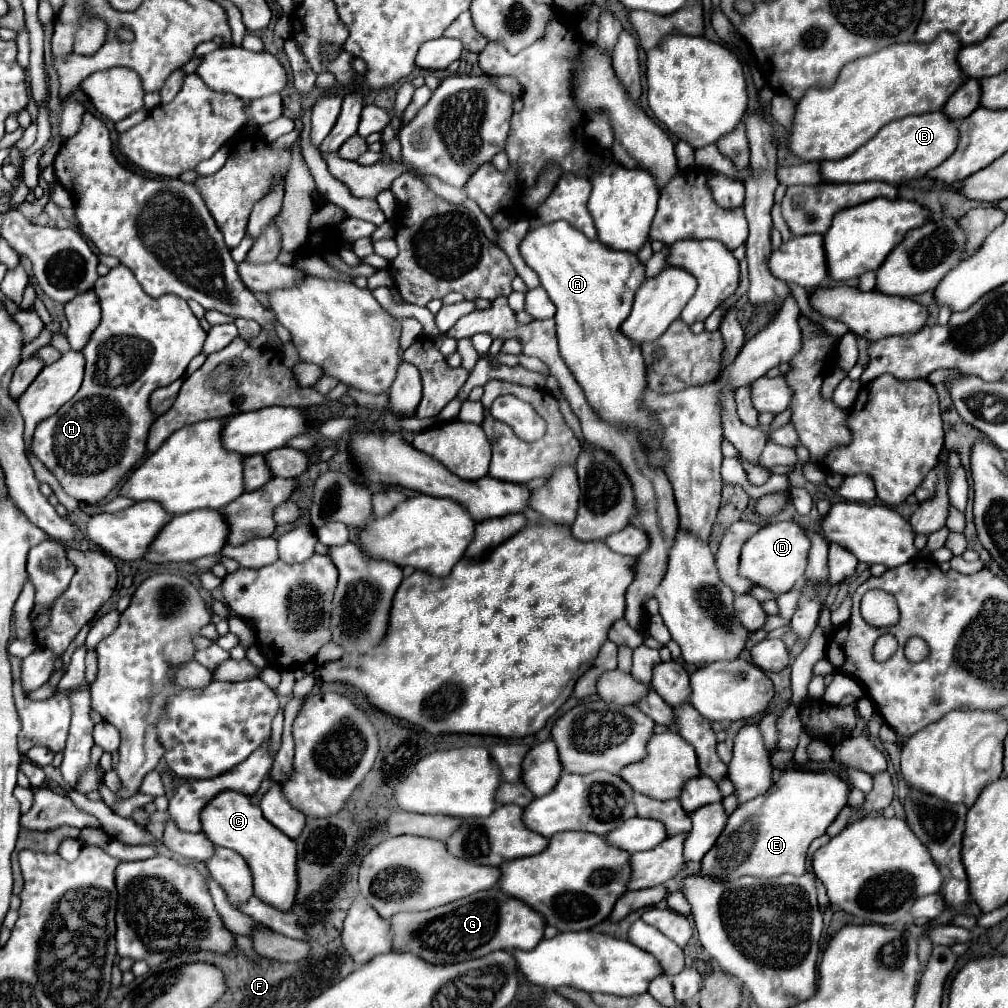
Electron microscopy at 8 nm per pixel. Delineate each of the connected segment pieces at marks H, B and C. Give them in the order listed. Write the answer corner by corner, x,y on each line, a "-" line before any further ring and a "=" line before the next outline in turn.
118,265
108,275
98,277
96,295
102,307
102,321
84,345
82,355
86,359
86,375
78,393
70,403
62,405
56,415
42,421
36,427
32,451
48,467
48,471
60,481
64,491
80,503
100,503
120,479
144,457
146,439
156,413
150,409
150,393
156,387
166,387
180,379
192,357
202,353
206,331
200,327
198,317
188,303
178,295
162,295
158,299
144,293
134,273
=
932,111
924,115
910,115
890,125
884,125
866,145
852,155
838,161
822,161
820,173
828,183
860,183
860,181
886,181
900,185
902,181
920,179
930,169
944,163
958,145
958,121
946,117
944,111
=
222,791
200,813
202,821
202,833
214,845
228,847
240,853
254,875
254,893
256,897
262,897
268,905
274,905
276,909
292,909
294,895
298,887
296,879
296,843
274,829
264,817
262,811
250,803
250,797
238,791

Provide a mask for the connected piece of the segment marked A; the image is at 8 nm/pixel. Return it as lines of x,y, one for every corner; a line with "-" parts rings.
556,221
550,225
540,225
538,229
530,229
526,237
520,241
518,249
526,265
538,273
542,287
550,295
550,301
556,305
554,319
556,319
560,355
570,367
570,371
574,373
580,387
584,389
590,407
602,421
616,425
624,431
636,431
640,435
640,443
646,449
648,465
664,471
666,451
662,447
662,439
656,437
660,423
654,419
650,409
642,405
642,395
648,385
644,359
642,359
640,347
628,341
628,337
620,333
622,321
630,315
634,293
642,285
642,281
646,281
644,265
638,261
634,253
612,251
600,241
586,239
582,233
578,233
578,229
570,227
570,223
566,221

